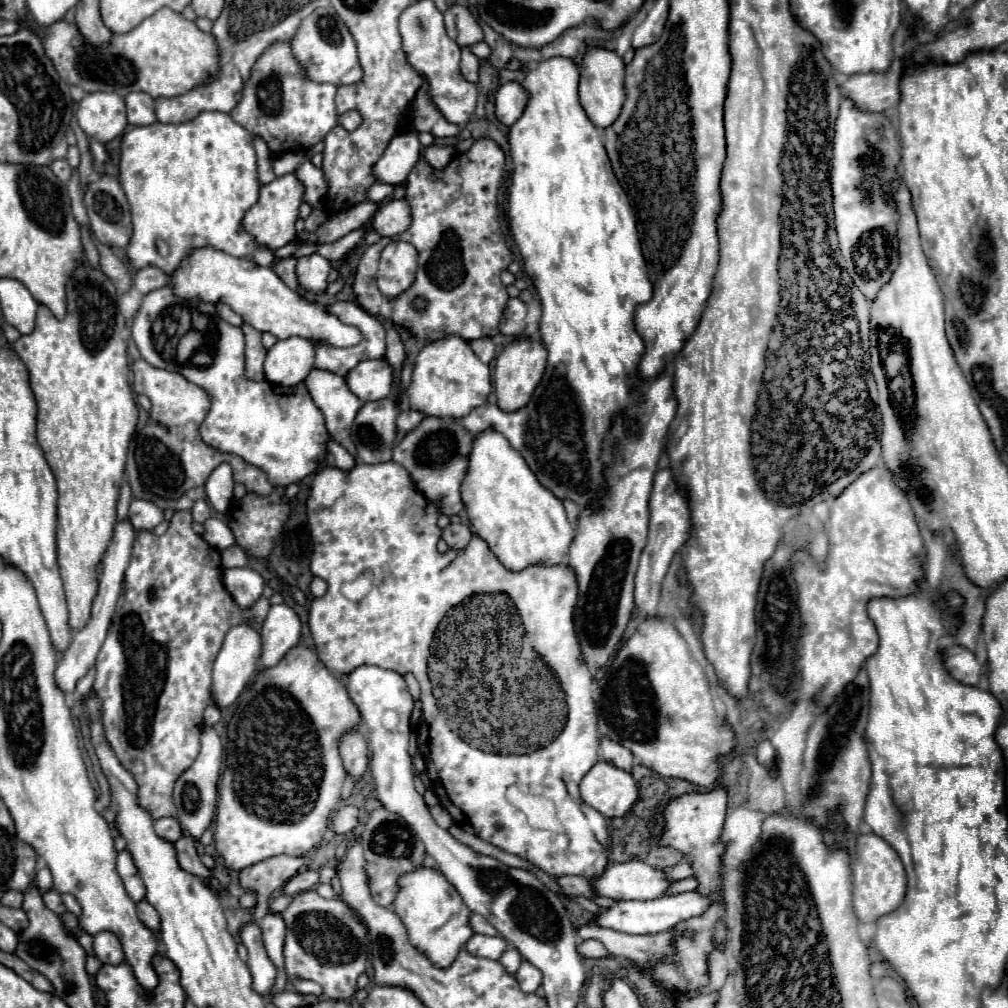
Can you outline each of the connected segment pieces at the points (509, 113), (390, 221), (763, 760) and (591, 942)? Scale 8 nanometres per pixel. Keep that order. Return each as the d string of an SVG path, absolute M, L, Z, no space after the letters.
M506 83L500 85L496 91L496 99L494 99L494 107L496 107L496 119L504 125L512 125L520 119L524 107L528 101L528 93L520 83Z
M406 199L384 201L376 211L372 225L380 235L400 235L402 231L406 231L406 227L410 227L410 205L406 203Z
M760 741L758 743L758 747L756 747L756 759L764 767L772 767L774 765L776 753L774 753L774 747L770 745L770 741Z
M588 939L588 941L584 941L584 943L578 947L578 951L580 951L582 957L594 957L594 959L598 959L598 957L608 957L606 947L604 947L598 939Z

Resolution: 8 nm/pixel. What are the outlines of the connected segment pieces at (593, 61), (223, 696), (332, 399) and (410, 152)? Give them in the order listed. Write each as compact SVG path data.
M590 47L586 51L584 63L580 67L580 103L586 111L586 115L590 117L590 121L596 127L606 129L606 127L610 127L610 123L614 123L614 119L618 119L624 99L626 99L626 91L624 91L622 57L618 57L614 51L608 51L608 49Z
M240 623L226 633L224 645L214 661L214 673L212 673L212 699L218 707L232 705L238 699L238 695L244 691L248 679L256 671L256 661L260 659L260 651L262 651L260 647L262 647L260 633L248 623Z
M312 369L304 379L304 385L310 391L316 407L324 413L328 433L336 443L354 455L356 451L354 443L350 441L350 427L358 409L362 407L362 401L348 389L346 379L332 371Z
M406 129L400 131L380 157L380 161L372 167L374 175L382 183L392 183L392 185L402 185L406 181L406 175L414 169L414 165L420 159L420 141L418 141L418 131Z

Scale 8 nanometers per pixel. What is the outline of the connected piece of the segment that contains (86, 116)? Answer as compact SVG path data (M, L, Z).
M88 93L78 103L78 125L82 131L98 139L100 143L108 143L114 137L122 135L128 121L126 121L126 107L124 99L114 93Z

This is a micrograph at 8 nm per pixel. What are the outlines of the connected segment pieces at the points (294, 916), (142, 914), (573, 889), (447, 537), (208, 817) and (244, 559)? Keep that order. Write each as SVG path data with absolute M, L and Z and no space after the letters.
M316 891L298 893L282 913L282 919L286 921L284 957L290 981L312 979L324 987L324 995L328 999L350 999L356 991L356 979L366 969L366 925L362 923L362 919L350 907L346 907L342 899L324 899Z
M140 901L138 903L138 917L150 931L158 931L160 929L160 915L148 901Z
M562 875L558 877L558 887L570 895L570 897L578 897L578 895L584 895L584 897L594 897L594 891L590 887L590 881L586 877L572 877L572 875Z
M450 523L444 531L442 531L442 539L448 543L448 547L452 549L464 549L468 545L472 537L472 531L462 525L462 523Z
M204 727L202 737L200 737L200 753L192 767L180 775L180 779L174 785L174 803L178 809L178 823L182 829L186 829L194 839L200 839L202 833L210 827L216 811L216 795L218 795L218 777L220 777L220 767L222 767L222 741L214 727Z
M234 545L228 547L226 551L222 551L222 567L230 569L230 567L246 567L248 565L248 555L244 553L242 547Z

